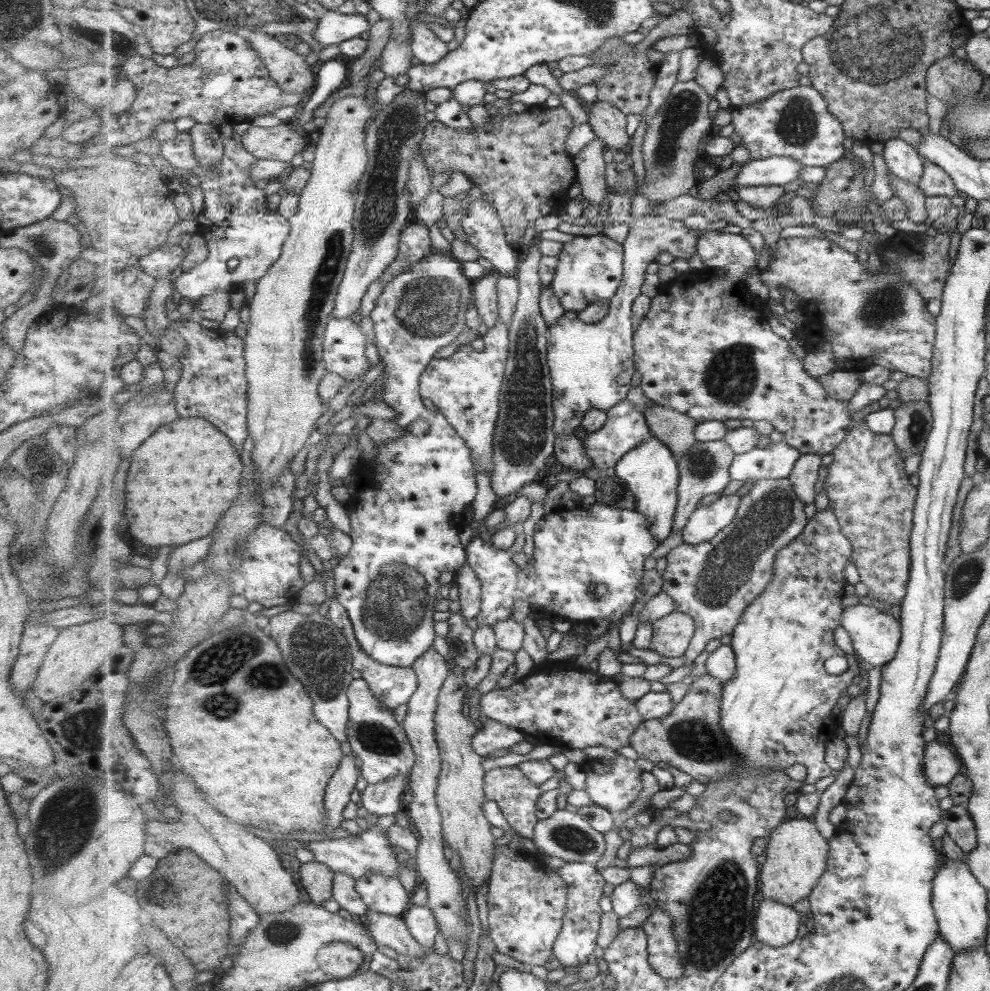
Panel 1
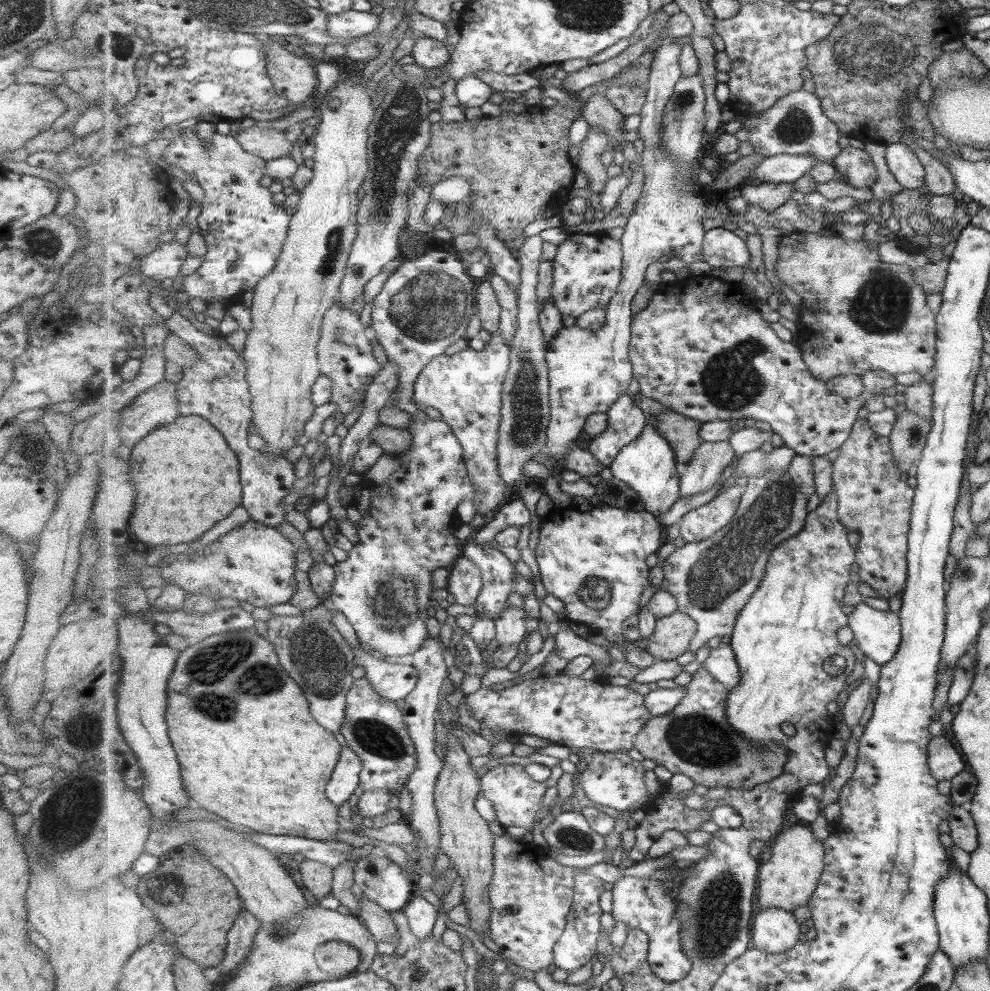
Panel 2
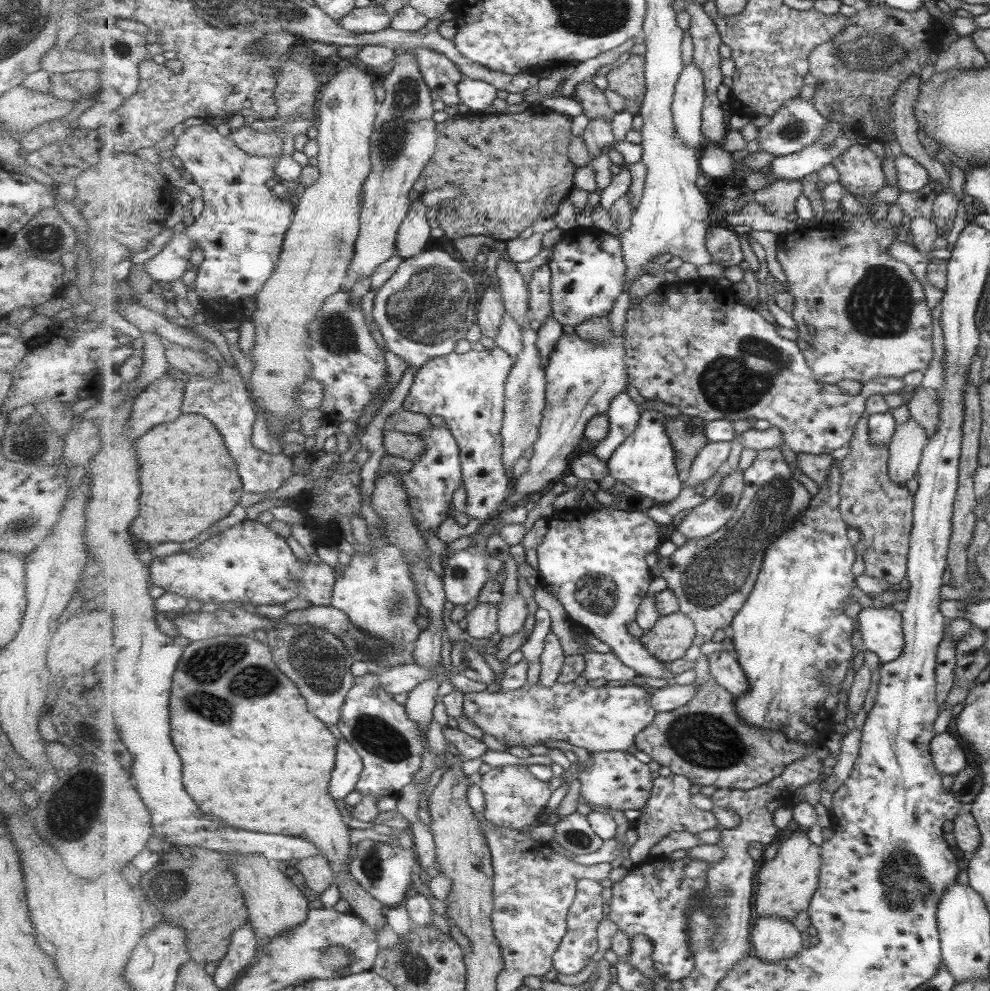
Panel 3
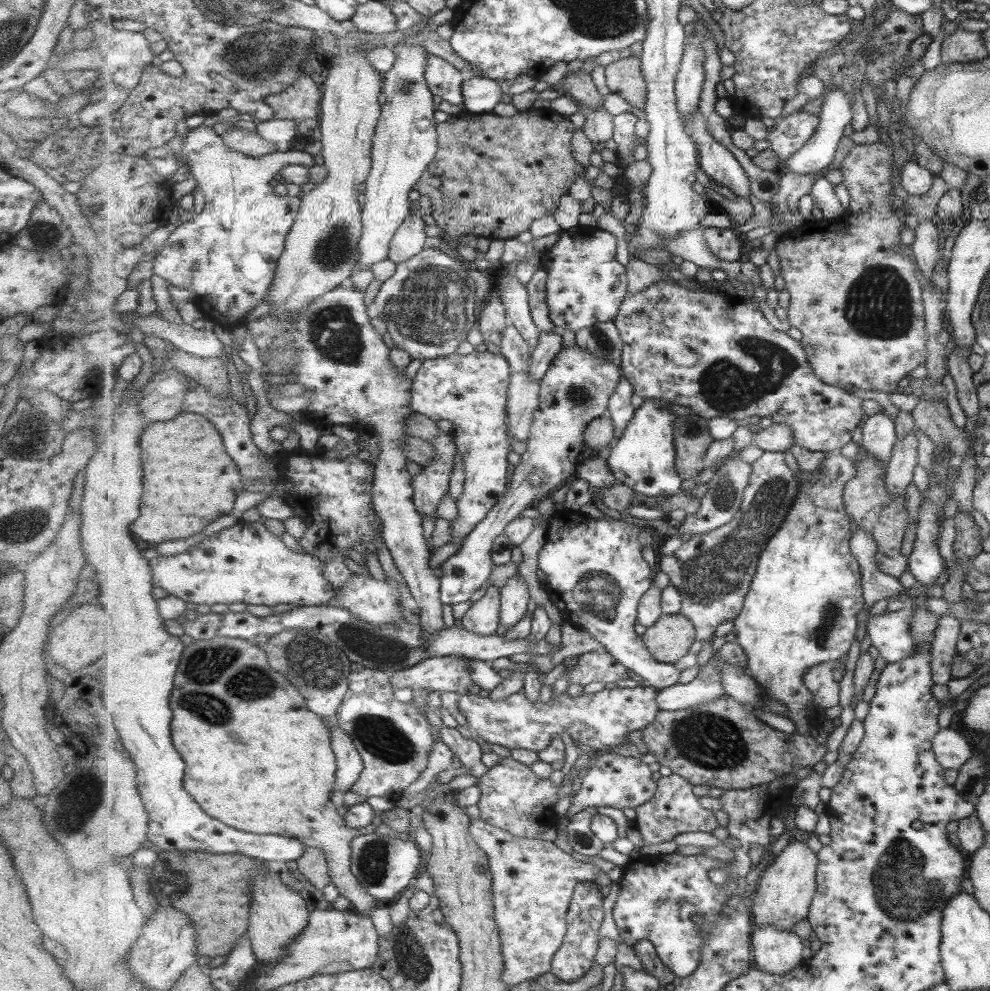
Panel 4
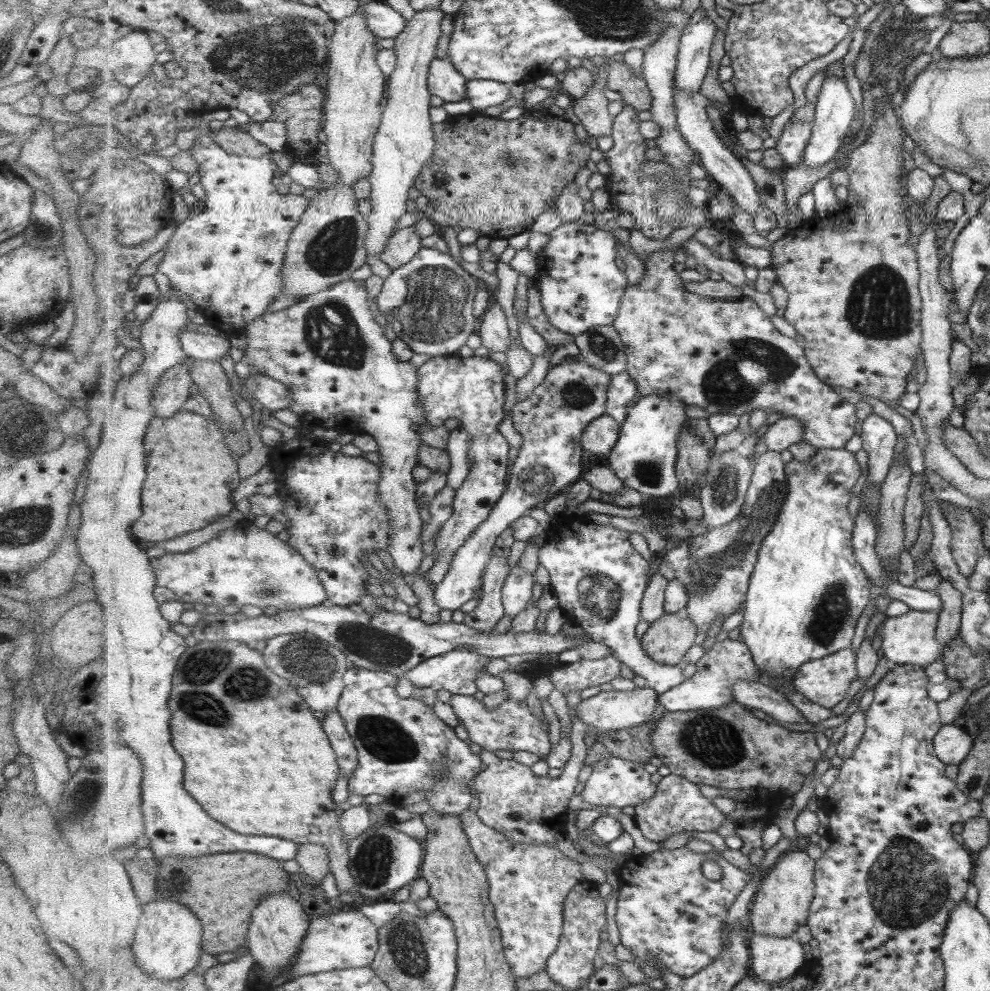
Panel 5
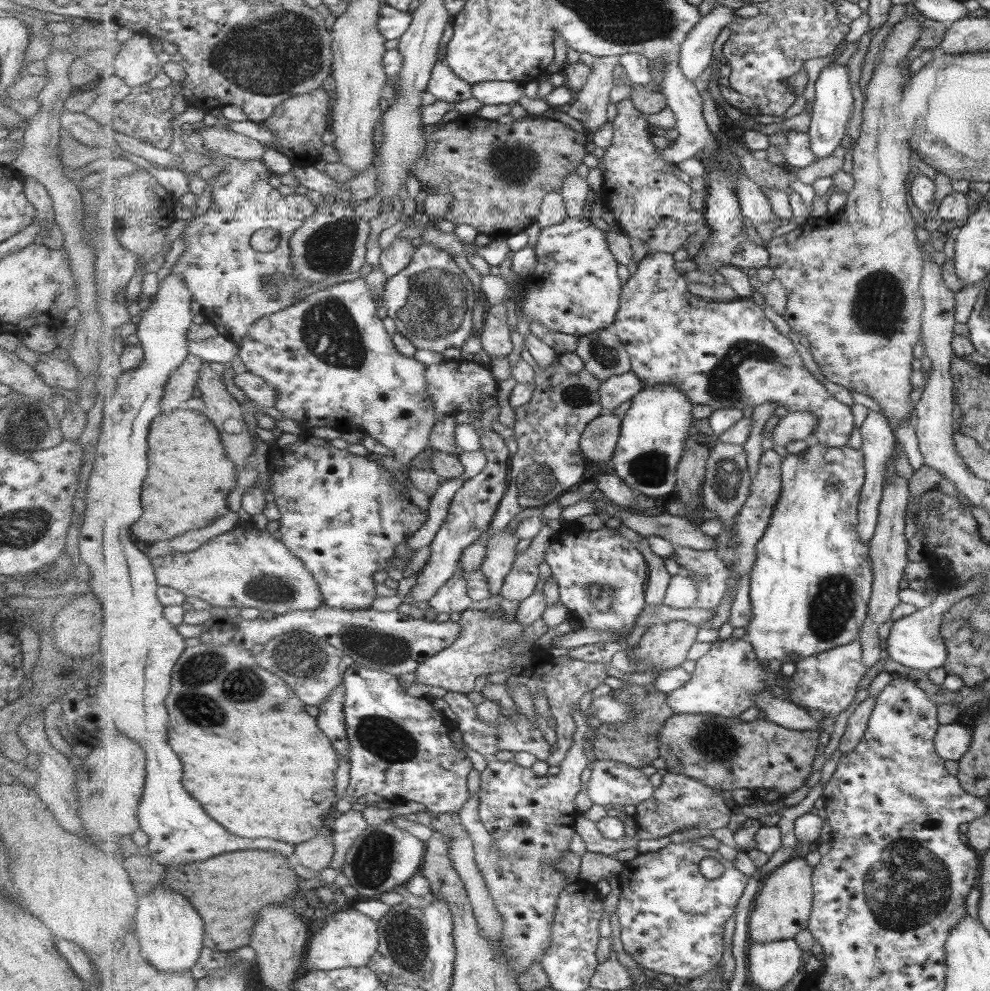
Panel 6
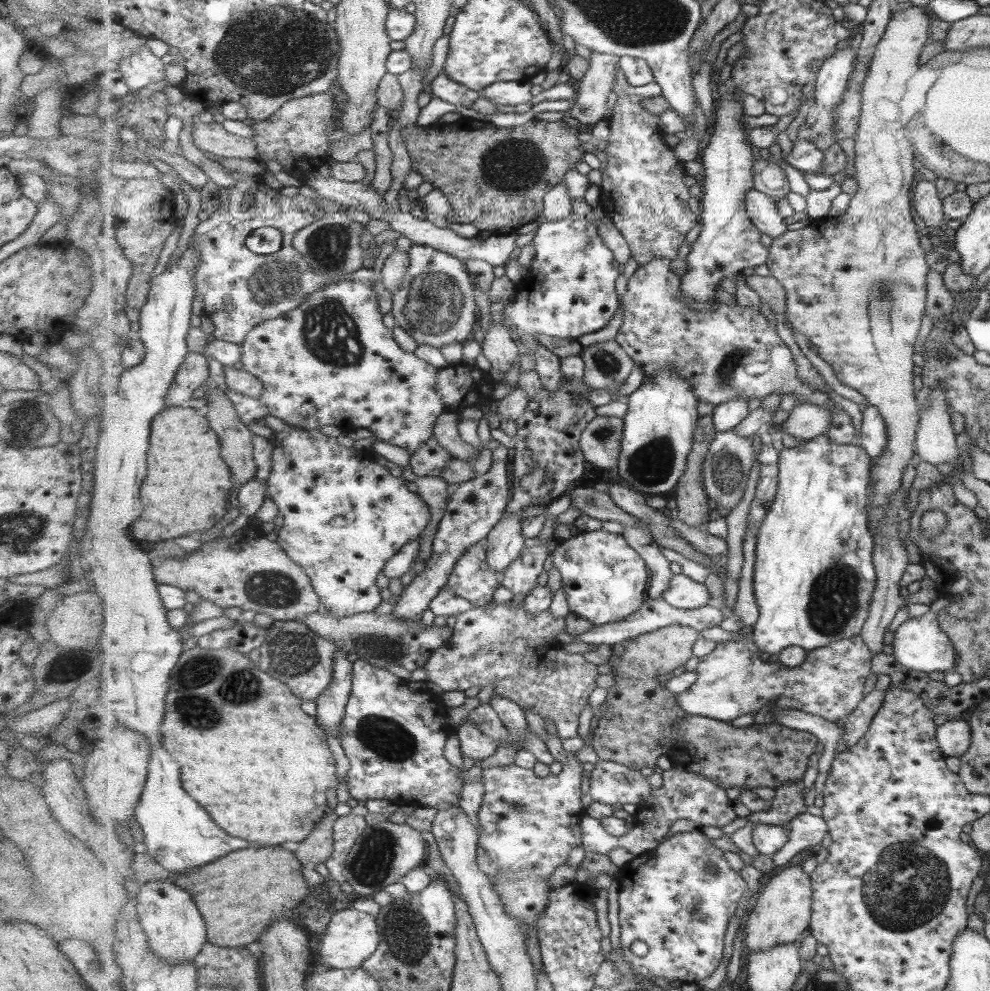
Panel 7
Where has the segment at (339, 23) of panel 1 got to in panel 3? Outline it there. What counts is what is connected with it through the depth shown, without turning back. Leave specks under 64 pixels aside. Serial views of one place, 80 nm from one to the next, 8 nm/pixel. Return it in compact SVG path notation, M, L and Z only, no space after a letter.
M371 3L366 7L356 8L343 20L337 20L347 30L357 34L374 33L392 26L392 16L384 5Z

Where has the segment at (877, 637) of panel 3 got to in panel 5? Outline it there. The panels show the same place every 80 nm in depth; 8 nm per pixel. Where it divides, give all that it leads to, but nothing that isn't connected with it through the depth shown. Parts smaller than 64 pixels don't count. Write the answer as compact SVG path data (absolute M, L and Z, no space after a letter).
M909 610L903 615L886 618L877 632L881 636L881 649L889 663L899 665L917 665L925 669L941 656L935 628L938 625L938 612L919 612Z

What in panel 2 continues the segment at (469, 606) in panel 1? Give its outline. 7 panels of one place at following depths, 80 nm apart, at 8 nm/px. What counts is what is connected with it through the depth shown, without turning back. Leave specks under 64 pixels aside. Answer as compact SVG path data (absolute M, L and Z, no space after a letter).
M461 555L449 568L447 587L457 604L476 604L484 580L479 565L467 555Z

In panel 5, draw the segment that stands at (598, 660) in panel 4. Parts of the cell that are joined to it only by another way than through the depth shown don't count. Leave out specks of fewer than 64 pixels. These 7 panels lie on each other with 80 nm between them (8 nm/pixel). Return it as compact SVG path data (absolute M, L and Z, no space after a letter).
M609 656L603 661L580 661L574 664L550 664L550 668L546 668L545 665L539 666L537 663L530 662L530 668L523 676L529 678L531 681L533 678L537 680L537 675L544 674L550 678L554 688L561 691L564 697L567 694L571 694L575 691L579 692L585 690L585 688L593 688L593 686L600 686L601 684L610 683L611 680L619 677L621 674L621 662L615 656Z

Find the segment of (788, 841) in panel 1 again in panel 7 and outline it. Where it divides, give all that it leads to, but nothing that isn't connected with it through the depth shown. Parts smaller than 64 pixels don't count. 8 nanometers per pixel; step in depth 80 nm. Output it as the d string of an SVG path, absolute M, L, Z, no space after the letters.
M801 865L783 869L770 879L761 892L752 913L748 916L745 929L746 945L749 952L767 950L780 944L797 942L799 936L810 928L814 902L812 878Z

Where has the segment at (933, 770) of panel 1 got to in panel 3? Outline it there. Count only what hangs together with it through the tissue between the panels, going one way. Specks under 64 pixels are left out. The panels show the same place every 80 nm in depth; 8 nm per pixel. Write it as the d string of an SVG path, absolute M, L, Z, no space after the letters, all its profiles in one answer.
M946 731L931 739L930 748L934 767L938 769L941 776L954 775L968 766L965 752L961 750L959 742Z

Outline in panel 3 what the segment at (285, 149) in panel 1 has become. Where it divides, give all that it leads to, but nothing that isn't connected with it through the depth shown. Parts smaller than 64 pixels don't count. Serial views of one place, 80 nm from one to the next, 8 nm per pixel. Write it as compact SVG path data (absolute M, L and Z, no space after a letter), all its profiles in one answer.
M235 122L229 138L243 152L250 153L250 156L281 156L283 152L284 140L281 139L281 136L275 133L256 132L247 124L241 126Z

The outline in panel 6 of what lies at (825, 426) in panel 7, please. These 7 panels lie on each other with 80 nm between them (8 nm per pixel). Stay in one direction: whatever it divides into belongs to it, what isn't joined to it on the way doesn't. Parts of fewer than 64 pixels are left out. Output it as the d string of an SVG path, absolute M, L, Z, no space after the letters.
M790 412L780 419L771 434L773 444L785 446L793 440L804 440L811 443L819 426L819 418L809 412Z

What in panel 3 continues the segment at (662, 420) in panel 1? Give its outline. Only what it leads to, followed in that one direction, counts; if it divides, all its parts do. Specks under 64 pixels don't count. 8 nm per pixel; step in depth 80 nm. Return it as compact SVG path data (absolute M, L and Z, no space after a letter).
M683 413L677 417L667 416L667 432L675 447L679 470L690 471L696 456L710 443L706 433L707 425L708 422L703 418Z

